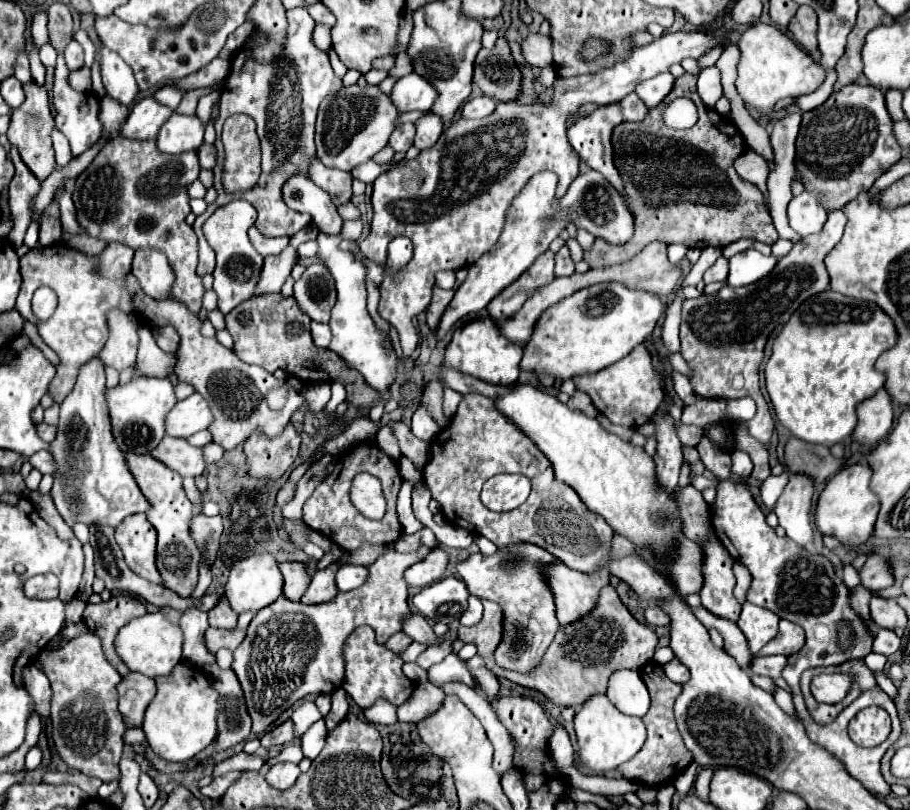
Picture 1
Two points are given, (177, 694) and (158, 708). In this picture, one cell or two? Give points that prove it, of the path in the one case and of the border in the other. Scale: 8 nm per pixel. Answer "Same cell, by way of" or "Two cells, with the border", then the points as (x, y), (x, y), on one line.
Same cell, by way of (167, 703)

